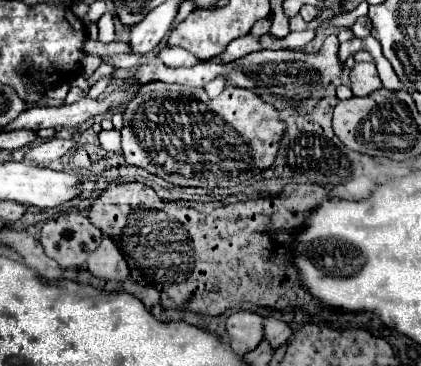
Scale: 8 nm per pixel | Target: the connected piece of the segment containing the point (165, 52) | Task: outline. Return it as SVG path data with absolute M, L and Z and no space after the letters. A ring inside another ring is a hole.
M163 46L157 52L157 58L161 58L167 66L195 66L195 64L199 64L199 60L193 54L189 54L187 50L183 50L183 48Z

